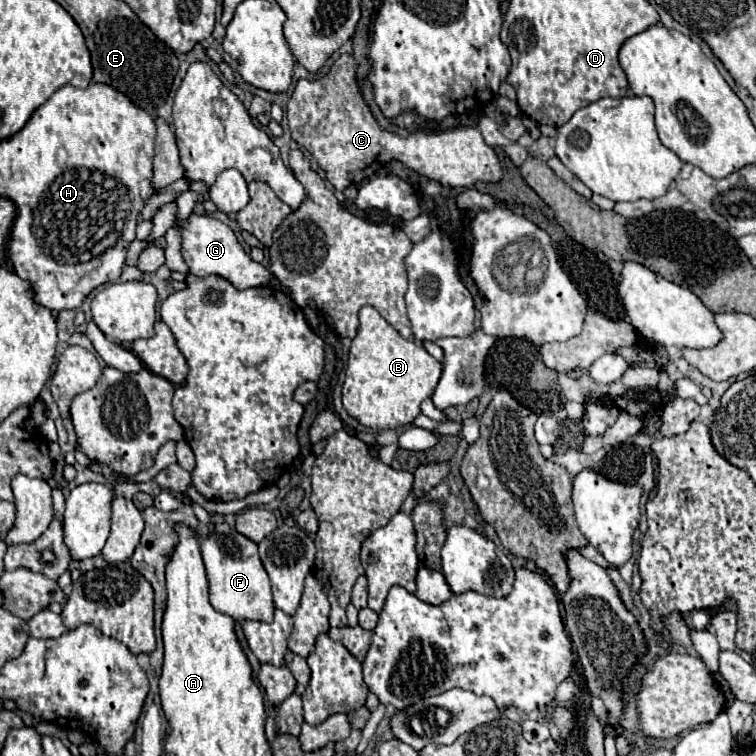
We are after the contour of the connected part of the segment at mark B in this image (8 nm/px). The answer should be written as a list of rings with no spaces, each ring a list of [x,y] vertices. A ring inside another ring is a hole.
[[[364,306],[360,310],[360,328],[358,328],[356,338],[352,340],[350,354],[348,354],[346,378],[344,388],[342,388],[344,410],[352,418],[356,418],[362,426],[368,426],[368,428],[402,428],[402,426],[408,426],[420,414],[420,402],[432,396],[432,390],[436,388],[440,374],[442,374],[442,364],[426,352],[422,342],[402,338],[378,314],[376,308]]]

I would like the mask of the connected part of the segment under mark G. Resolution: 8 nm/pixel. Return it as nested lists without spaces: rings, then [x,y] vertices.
[[[190,214],[188,220],[180,226],[178,218],[174,222],[176,228],[180,228],[182,236],[182,258],[190,270],[190,274],[198,278],[206,278],[210,274],[226,278],[236,290],[252,288],[252,286],[264,286],[272,278],[272,272],[266,270],[262,264],[250,260],[250,256],[244,252],[240,242],[236,240],[236,234],[220,220],[208,216],[208,214]]]

